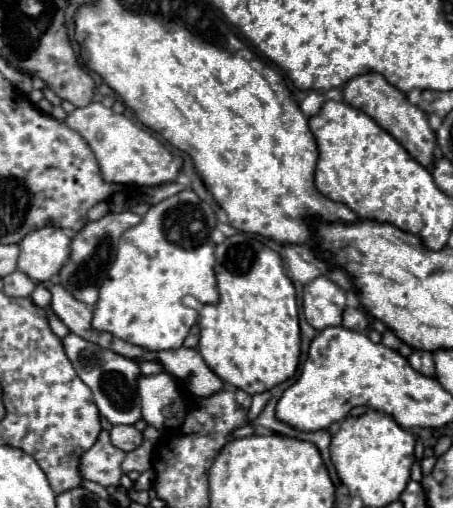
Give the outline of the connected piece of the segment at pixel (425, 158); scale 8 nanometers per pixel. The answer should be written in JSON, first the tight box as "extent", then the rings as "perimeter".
{"extent":[344,73,436,171],"perimeter":[[[366,73],[366,75],[358,75],[354,79],[350,79],[344,87],[344,101],[350,103],[352,107],[360,109],[362,113],[366,113],[368,117],[372,117],[382,129],[386,129],[422,167],[426,167],[428,171],[432,171],[434,167],[434,153],[436,153],[436,133],[430,129],[428,125],[428,117],[426,113],[412,105],[406,95],[402,91],[398,91],[396,87],[392,87],[380,73]]]}

